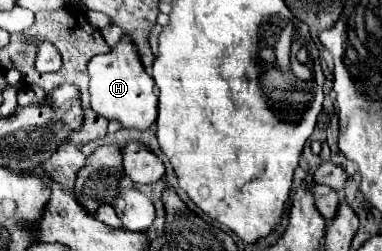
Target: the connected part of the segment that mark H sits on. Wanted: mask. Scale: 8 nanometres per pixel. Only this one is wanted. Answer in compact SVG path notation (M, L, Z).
M129 34L123 38L103 56L95 56L89 62L89 92L91 92L91 106L97 114L105 118L117 118L123 128L139 128L145 130L155 124L157 118L157 90L153 78L145 72L141 58L137 54L135 42Z

